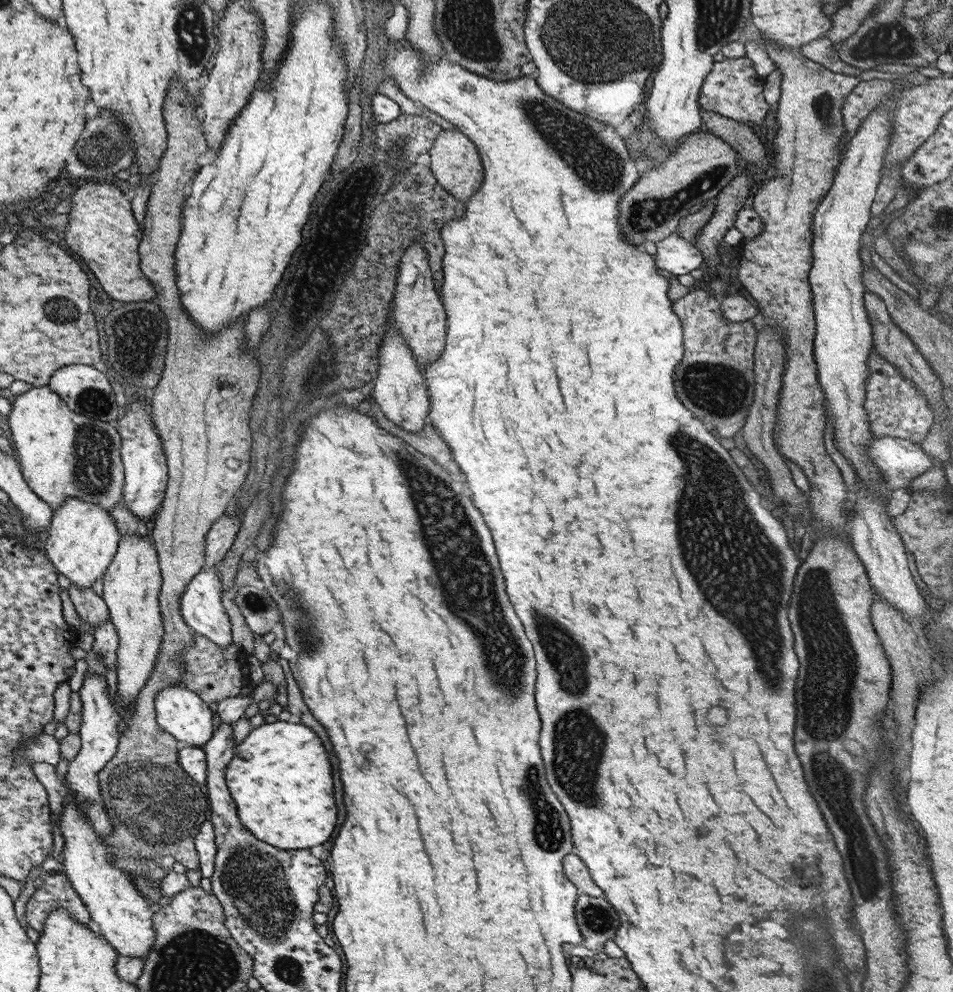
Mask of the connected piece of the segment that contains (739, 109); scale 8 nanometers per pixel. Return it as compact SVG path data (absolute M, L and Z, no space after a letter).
M727 58L716 61L712 65L712 71L706 75L699 94L699 106L704 110L716 112L728 119L740 123L754 121L764 124L772 116L773 109L764 99L762 90L764 79L758 76L754 64L750 58Z

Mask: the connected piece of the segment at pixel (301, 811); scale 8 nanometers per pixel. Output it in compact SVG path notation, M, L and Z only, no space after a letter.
M280 720L254 727L235 748L224 778L242 826L258 840L280 850L306 850L330 840L336 828L332 768L310 728Z

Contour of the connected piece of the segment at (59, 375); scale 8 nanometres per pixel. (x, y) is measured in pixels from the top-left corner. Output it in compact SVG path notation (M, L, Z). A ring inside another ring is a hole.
M85 364L68 365L54 371L50 377L50 390L54 390L70 410L76 414L92 418L92 420L101 420L106 423L116 423L121 416L121 408L116 403L116 396L112 391L112 386L108 381L107 373L102 373L93 366Z

